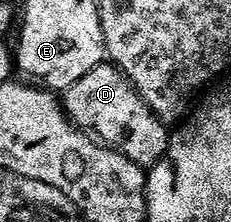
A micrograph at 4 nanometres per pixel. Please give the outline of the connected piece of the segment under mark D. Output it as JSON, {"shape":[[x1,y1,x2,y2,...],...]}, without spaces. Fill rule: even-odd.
{"shape":[[104,64,81,76,62,95,61,105,71,123,90,132,102,145,118,150,133,164,150,168,167,154,168,127,145,105,130,80,116,66]]}

